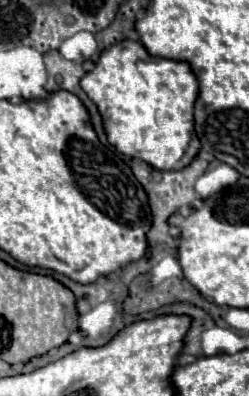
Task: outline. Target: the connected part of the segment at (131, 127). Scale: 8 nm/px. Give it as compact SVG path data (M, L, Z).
M122 40L100 52L94 70L84 74L84 92L98 106L108 142L130 158L140 158L158 170L182 170L200 150L194 132L194 102L198 96L198 80L186 62L156 58L146 52L140 42Z

